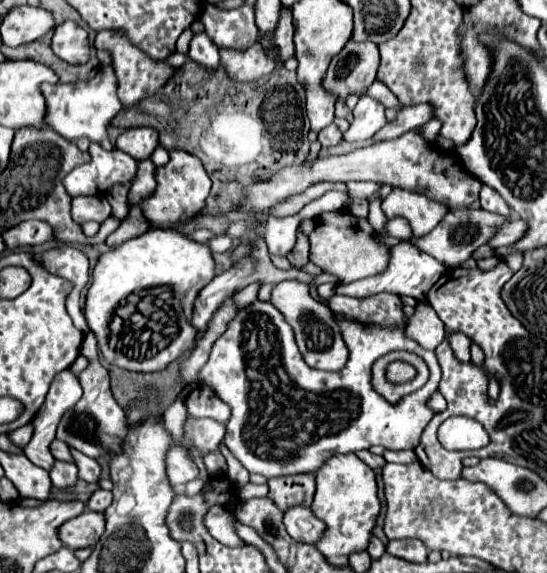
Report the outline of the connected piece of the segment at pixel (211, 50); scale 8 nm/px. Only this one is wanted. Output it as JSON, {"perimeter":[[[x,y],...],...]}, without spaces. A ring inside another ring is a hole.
{"perimeter":[[[199,32],[193,36],[189,56],[191,56],[191,60],[203,64],[205,68],[219,66],[219,48],[211,42],[211,38],[205,32]]]}

